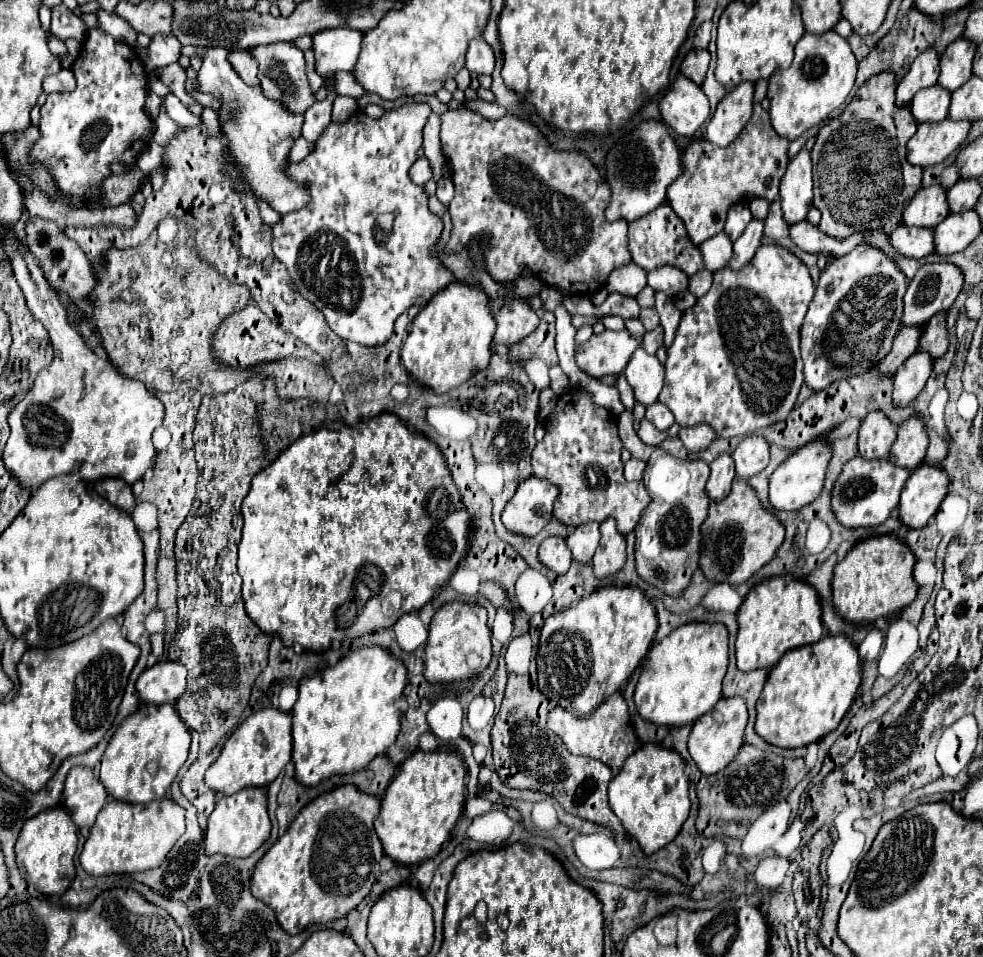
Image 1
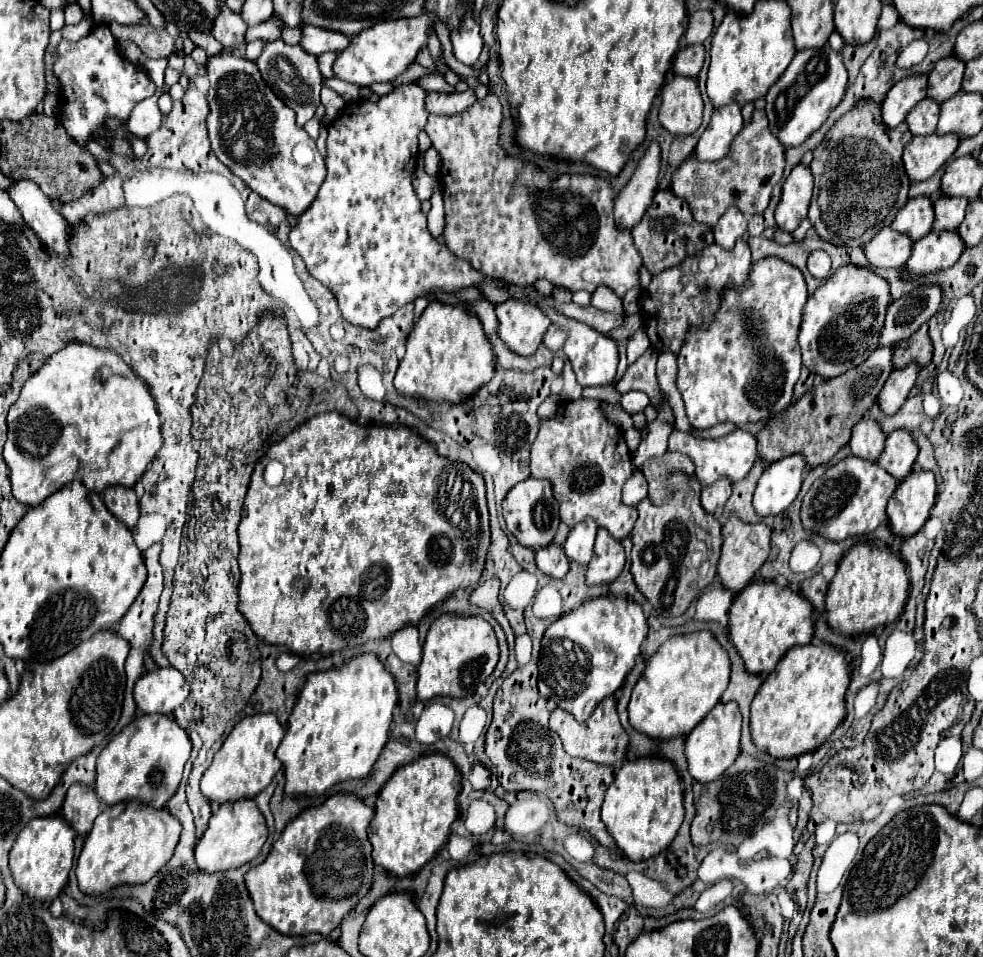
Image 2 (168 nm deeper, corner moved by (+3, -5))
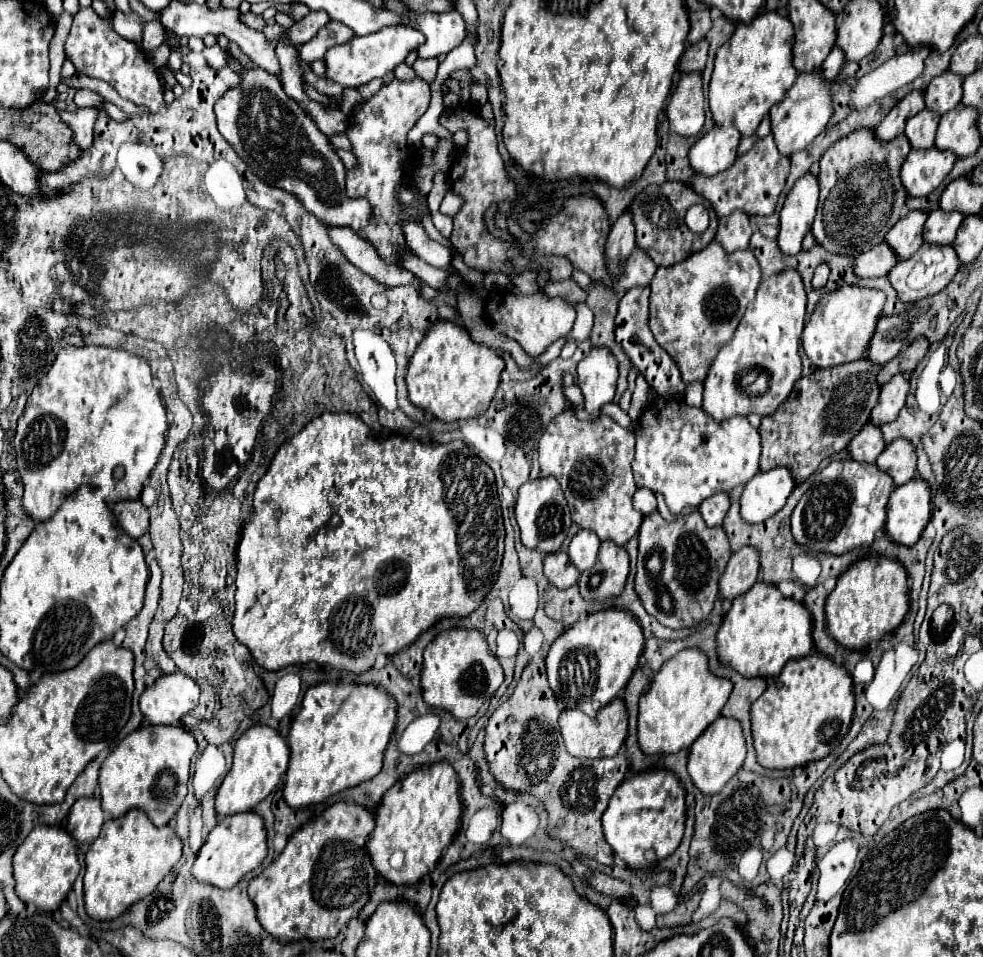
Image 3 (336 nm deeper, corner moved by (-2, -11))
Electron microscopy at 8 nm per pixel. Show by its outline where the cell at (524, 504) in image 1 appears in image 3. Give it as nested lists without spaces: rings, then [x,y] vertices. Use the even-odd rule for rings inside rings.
[[[539,477],[535,481],[521,485],[517,503],[515,503],[515,519],[517,519],[519,531],[521,531],[521,541],[527,549],[539,551],[541,555],[555,553],[557,549],[561,549],[561,545],[567,537],[567,531],[571,527],[571,513],[569,513],[569,505],[563,497],[563,491],[561,491],[557,479]]]

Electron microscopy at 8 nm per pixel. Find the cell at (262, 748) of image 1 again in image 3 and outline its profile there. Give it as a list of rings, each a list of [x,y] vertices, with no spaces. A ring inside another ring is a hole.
[[[265,725],[249,727],[233,745],[233,765],[215,795],[217,813],[233,815],[253,809],[275,789],[281,775],[287,771],[287,763],[289,763],[289,745],[279,735],[279,731]]]

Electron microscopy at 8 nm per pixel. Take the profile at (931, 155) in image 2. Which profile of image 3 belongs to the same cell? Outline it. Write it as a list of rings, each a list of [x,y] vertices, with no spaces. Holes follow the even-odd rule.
[[[911,149],[903,167],[901,181],[911,197],[929,195],[953,169],[957,155],[953,151],[931,149]]]

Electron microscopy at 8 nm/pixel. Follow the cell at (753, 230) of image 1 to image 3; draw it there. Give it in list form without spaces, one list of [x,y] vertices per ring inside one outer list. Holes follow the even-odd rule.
[[[717,241],[673,267],[657,269],[649,285],[649,329],[681,369],[685,383],[705,379],[717,347],[733,337],[747,305],[755,299],[759,281],[761,269],[749,249],[727,253]]]

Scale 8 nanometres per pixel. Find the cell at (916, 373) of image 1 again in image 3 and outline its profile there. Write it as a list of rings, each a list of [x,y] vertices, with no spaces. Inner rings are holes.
[[[897,373],[889,383],[885,383],[881,387],[879,403],[871,411],[871,423],[883,425],[883,423],[895,421],[899,411],[905,407],[907,393],[909,393],[909,381],[907,381],[905,375]]]

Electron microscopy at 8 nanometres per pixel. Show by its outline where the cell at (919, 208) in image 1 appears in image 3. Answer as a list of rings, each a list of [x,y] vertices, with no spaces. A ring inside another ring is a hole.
[[[909,211],[887,233],[885,241],[893,247],[899,259],[909,259],[923,245],[925,219],[927,219],[925,211]]]

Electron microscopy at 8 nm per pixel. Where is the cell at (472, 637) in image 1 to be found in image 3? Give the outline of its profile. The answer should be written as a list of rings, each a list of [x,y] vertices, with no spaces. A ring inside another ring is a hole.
[[[449,629],[439,633],[423,653],[421,689],[423,701],[429,707],[441,707],[457,719],[469,719],[477,713],[485,699],[503,683],[503,667],[491,653],[487,637],[479,629]]]

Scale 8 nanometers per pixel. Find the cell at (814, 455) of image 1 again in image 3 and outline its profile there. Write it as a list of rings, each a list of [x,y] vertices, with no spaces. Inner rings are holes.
[[[775,467],[767,473],[757,473],[743,489],[743,497],[741,497],[741,515],[747,523],[761,523],[767,521],[769,517],[773,517],[777,511],[781,511],[781,507],[785,507],[791,491],[795,489],[795,477],[791,473],[789,467]]]

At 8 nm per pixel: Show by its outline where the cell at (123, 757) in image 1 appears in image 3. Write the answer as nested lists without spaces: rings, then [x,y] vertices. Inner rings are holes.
[[[145,725],[129,733],[101,765],[99,787],[103,811],[111,817],[121,817],[129,809],[141,809],[147,813],[155,827],[169,823],[169,819],[177,813],[183,797],[187,795],[189,763],[195,751],[195,737],[189,731],[175,725]],[[163,771],[173,773],[173,789],[169,789],[165,781],[159,779]]]

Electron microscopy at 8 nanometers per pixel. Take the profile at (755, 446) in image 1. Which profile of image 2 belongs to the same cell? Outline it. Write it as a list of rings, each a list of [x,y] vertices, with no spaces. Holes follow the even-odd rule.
[[[672,429],[670,437],[668,437],[668,451],[678,451],[678,453],[684,453],[692,459],[696,471],[694,471],[694,477],[700,481],[702,487],[706,485],[712,485],[716,479],[720,477],[726,477],[730,479],[732,483],[734,481],[740,481],[748,475],[748,471],[752,469],[758,453],[756,453],[756,437],[744,429],[734,429],[732,433],[720,437],[720,439],[702,439],[698,435],[692,435],[690,431],[680,431],[680,429]]]

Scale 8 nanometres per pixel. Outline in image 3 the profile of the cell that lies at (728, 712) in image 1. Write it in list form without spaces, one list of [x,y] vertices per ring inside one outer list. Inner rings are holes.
[[[723,715],[717,717],[715,723],[711,723],[711,727],[707,727],[707,731],[689,749],[687,771],[691,775],[691,781],[705,795],[713,795],[721,791],[721,787],[741,769],[745,761],[745,753],[747,751],[745,751],[745,737],[741,731],[741,723],[737,719]]]

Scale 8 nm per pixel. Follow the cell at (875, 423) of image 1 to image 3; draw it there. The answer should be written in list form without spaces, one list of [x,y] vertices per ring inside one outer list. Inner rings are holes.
[[[867,423],[849,443],[849,451],[853,455],[855,461],[863,461],[863,463],[875,463],[877,457],[883,453],[885,449],[885,441],[883,441],[883,433],[877,425]]]

